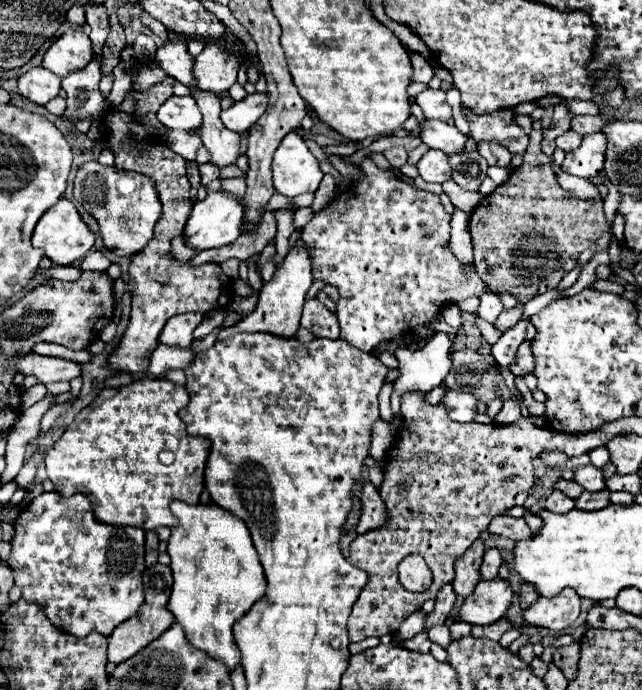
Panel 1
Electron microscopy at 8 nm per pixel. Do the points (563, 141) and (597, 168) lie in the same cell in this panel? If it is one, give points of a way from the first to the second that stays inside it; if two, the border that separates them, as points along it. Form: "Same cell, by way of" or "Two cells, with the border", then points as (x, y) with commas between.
Two cells, with the border (565, 153), (572, 152), (572, 150), (579, 148), (580, 144), (582, 143), (583, 137)

